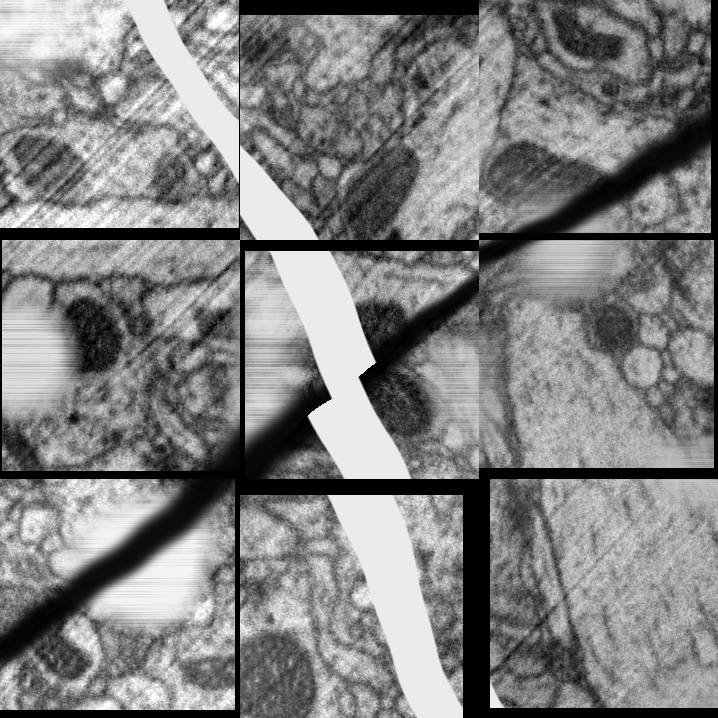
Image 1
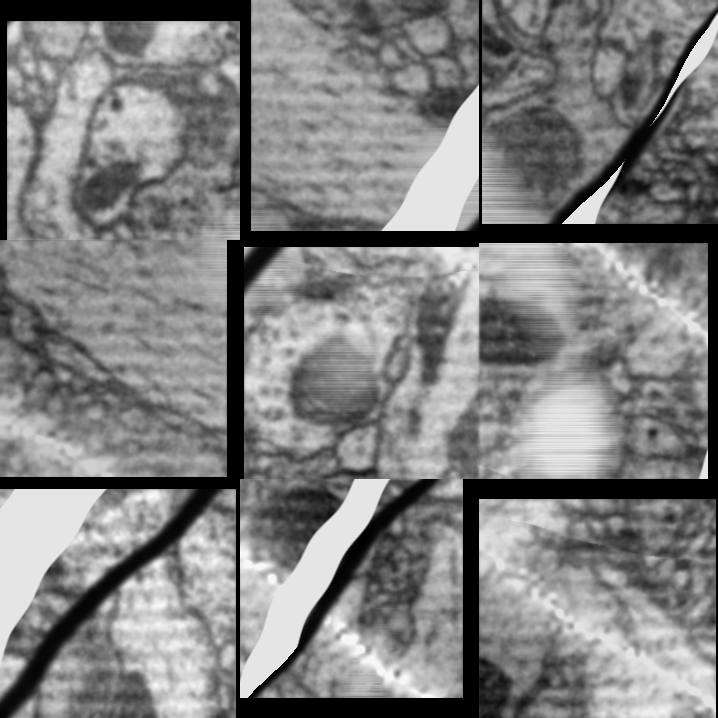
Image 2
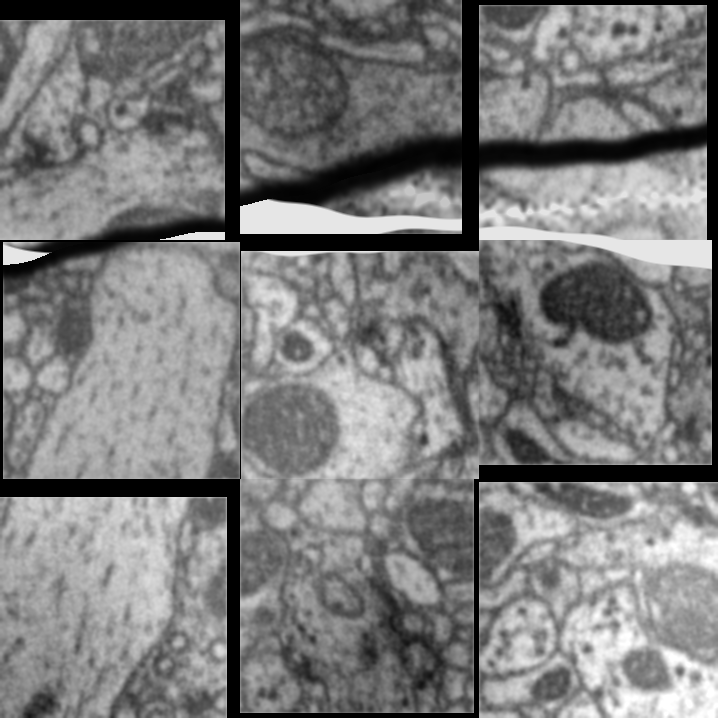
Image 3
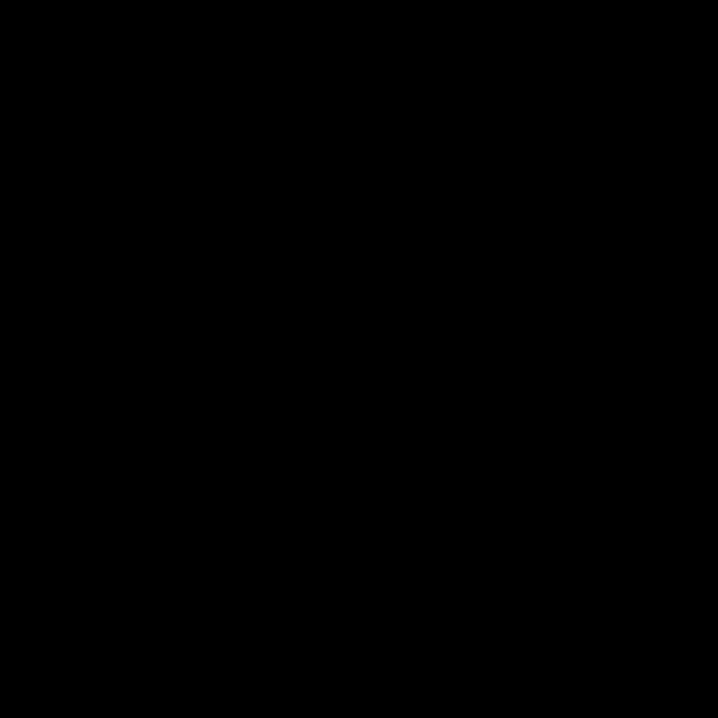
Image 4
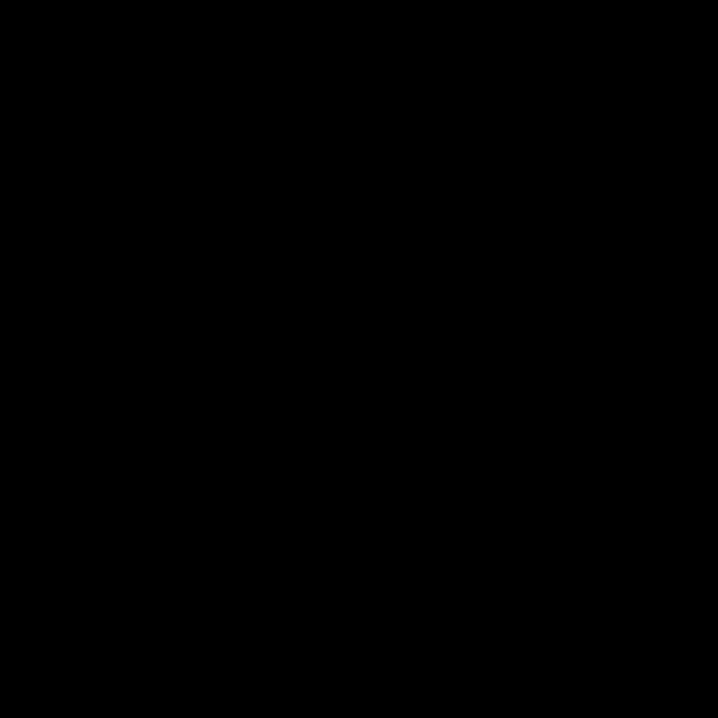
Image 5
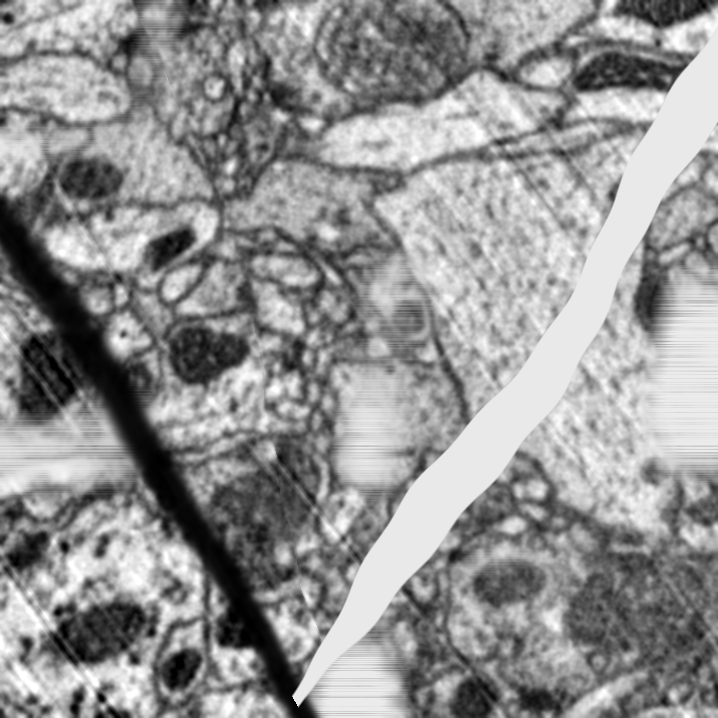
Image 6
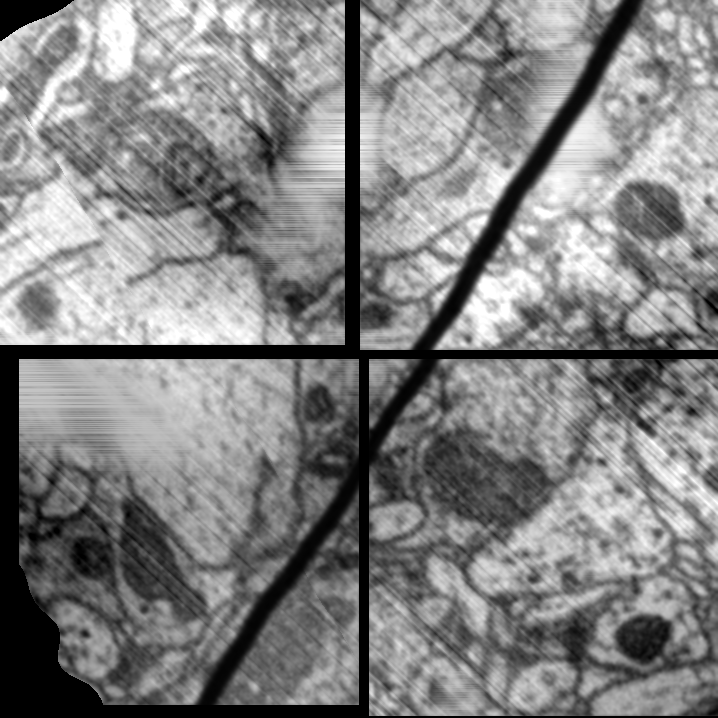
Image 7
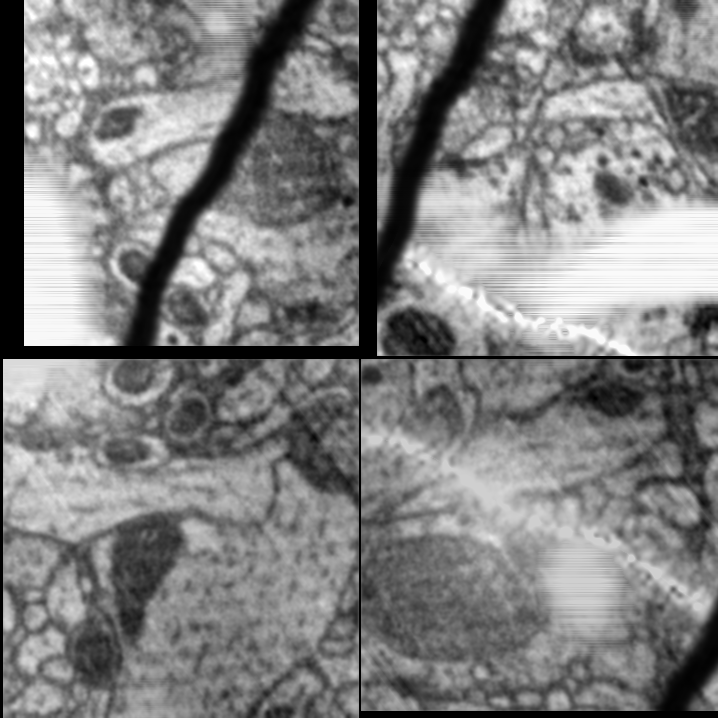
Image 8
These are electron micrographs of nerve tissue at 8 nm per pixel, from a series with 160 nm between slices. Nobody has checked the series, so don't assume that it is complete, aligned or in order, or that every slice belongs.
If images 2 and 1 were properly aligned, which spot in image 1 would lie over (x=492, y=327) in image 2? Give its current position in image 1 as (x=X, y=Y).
(x=281, y=694)

